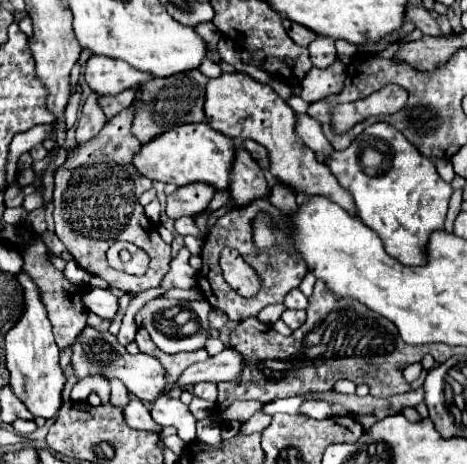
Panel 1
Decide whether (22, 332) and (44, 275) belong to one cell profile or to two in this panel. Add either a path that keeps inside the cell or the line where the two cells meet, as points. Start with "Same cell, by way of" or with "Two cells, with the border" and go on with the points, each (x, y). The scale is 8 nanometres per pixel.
Two cells, with the border (22, 268), (31, 275), (35, 280), (36, 286), (39, 288), (41, 301), (43, 301), (44, 306), (47, 308), (52, 332), (60, 350)

